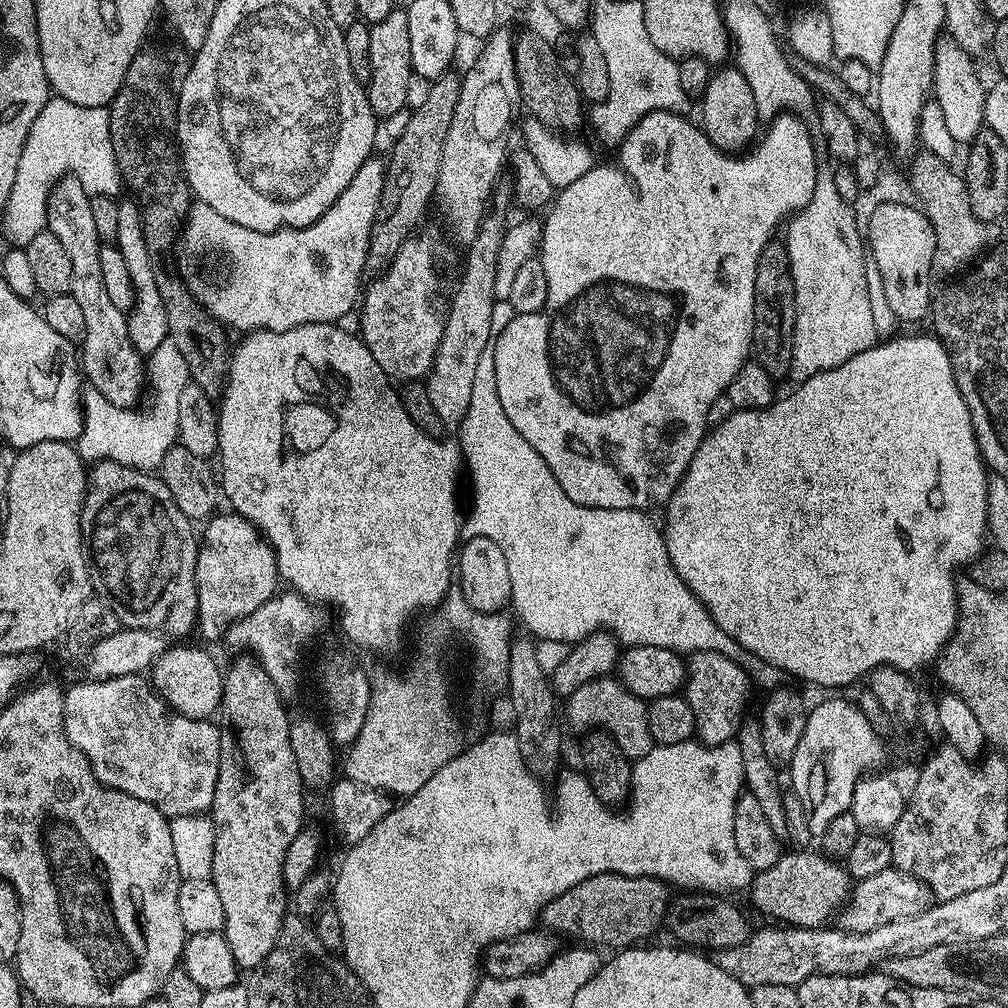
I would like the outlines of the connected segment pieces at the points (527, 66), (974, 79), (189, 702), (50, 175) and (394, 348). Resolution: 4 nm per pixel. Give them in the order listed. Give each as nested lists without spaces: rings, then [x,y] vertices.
[[[524,32],[521,36],[519,33],[514,40],[514,70],[518,78],[520,103],[525,109],[528,107],[530,114],[528,116],[531,117],[533,121],[544,124],[548,129],[559,130],[561,133],[568,134],[571,133],[568,131],[570,131],[580,119],[582,119],[582,121],[585,119],[585,101],[576,88],[575,79],[562,70],[551,39],[543,40],[536,32]]]
[[[941,38],[936,42],[934,58],[934,74],[932,75],[931,95],[934,103],[942,110],[946,118],[946,126],[950,130],[950,138],[954,138],[957,146],[967,146],[979,134],[984,122],[984,97],[986,84],[980,81],[980,72],[976,69],[977,61],[968,56],[958,42],[950,38]]]
[[[168,646],[152,663],[150,683],[156,693],[178,714],[195,720],[206,720],[217,715],[224,689],[224,672],[204,648]]]
[[[53,95],[46,106],[42,106],[42,114],[34,118],[30,134],[26,134],[26,146],[22,146],[22,158],[18,158],[14,190],[10,190],[10,198],[2,210],[4,232],[13,245],[29,244],[34,234],[45,231],[52,188],[67,175],[76,176],[91,197],[121,195],[122,177],[110,138],[107,107],[78,106],[78,102]]]
[[[420,235],[409,238],[388,267],[373,279],[376,281],[369,288],[367,285],[358,308],[360,339],[374,354],[374,362],[396,382],[420,382],[428,376],[444,333],[446,316],[436,305],[436,291],[440,288],[436,244]]]

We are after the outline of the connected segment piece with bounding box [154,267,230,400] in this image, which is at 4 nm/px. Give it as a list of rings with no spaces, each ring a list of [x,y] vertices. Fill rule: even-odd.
[[[161,267],[154,274],[154,282],[158,282],[158,294],[162,294],[162,306],[166,306],[168,339],[172,340],[174,346],[178,346],[178,351],[182,353],[191,383],[200,386],[213,400],[219,399],[223,395],[225,384],[227,384],[230,359],[230,343],[228,344],[227,336],[229,333],[226,331],[225,325],[213,318],[188,293],[188,287],[180,281],[179,275],[171,267],[168,268]]]

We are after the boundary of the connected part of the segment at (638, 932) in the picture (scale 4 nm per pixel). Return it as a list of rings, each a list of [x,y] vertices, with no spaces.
[[[595,873],[594,878],[586,878],[586,882],[578,882],[578,886],[570,886],[570,890],[546,902],[538,920],[547,931],[561,938],[581,936],[588,943],[585,945],[609,944],[612,950],[623,950],[644,942],[656,927],[664,924],[670,903],[668,892],[669,885],[652,876]]]

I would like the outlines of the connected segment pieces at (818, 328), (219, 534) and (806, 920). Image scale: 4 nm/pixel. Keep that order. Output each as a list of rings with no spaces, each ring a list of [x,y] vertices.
[[[826,170],[817,175],[816,189],[808,205],[787,221],[786,247],[796,291],[796,329],[792,339],[790,373],[793,381],[808,380],[814,374],[842,366],[842,362],[854,358],[854,354],[862,354],[862,350],[877,343],[876,312],[872,309],[872,296],[868,293],[870,268],[866,263],[865,249],[862,247],[862,232],[861,229],[860,232],[856,229],[856,224],[852,221],[852,211],[853,205],[841,198],[838,186],[834,186],[832,181],[832,172]]]
[[[225,510],[224,513],[221,511],[219,514],[213,515],[211,519],[207,521],[203,525],[204,528],[204,536],[202,532],[202,539],[198,544],[198,551],[196,554],[196,593],[198,594],[198,632],[201,632],[202,635],[205,636],[208,640],[216,640],[225,635],[226,626],[231,624],[234,620],[241,620],[244,616],[249,616],[250,614],[254,614],[254,610],[258,610],[258,606],[262,606],[266,601],[271,600],[273,596],[277,595],[278,587],[276,588],[276,584],[279,585],[281,583],[280,571],[278,570],[278,566],[276,565],[276,559],[274,558],[274,550],[270,545],[268,545],[268,541],[264,539],[260,534],[259,528],[253,526],[249,520],[246,518],[242,518],[238,513]]]
[[[785,851],[770,870],[755,873],[750,885],[752,904],[769,916],[769,921],[793,928],[823,928],[849,903],[854,881],[843,863],[831,860],[819,851]]]

